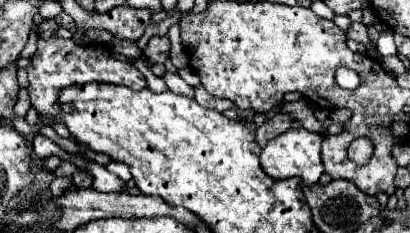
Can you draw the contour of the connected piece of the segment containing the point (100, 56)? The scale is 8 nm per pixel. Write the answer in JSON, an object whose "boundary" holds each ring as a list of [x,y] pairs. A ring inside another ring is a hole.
{"boundary":[[[52,36],[48,40],[40,38],[36,40],[36,54],[30,58],[30,64],[26,68],[28,72],[28,94],[32,100],[32,106],[38,110],[38,114],[46,118],[56,118],[62,112],[62,106],[58,102],[60,92],[74,84],[88,84],[88,82],[108,82],[108,84],[120,84],[128,86],[132,90],[144,90],[146,80],[144,76],[134,68],[132,62],[116,60],[108,48],[104,46],[80,46],[74,40],[64,40],[58,36]]]}

